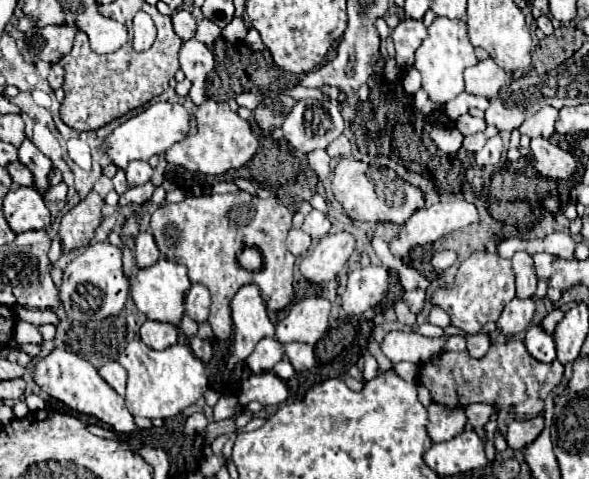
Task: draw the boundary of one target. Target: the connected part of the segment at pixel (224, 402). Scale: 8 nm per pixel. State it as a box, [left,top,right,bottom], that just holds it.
[214,396,238,420]

